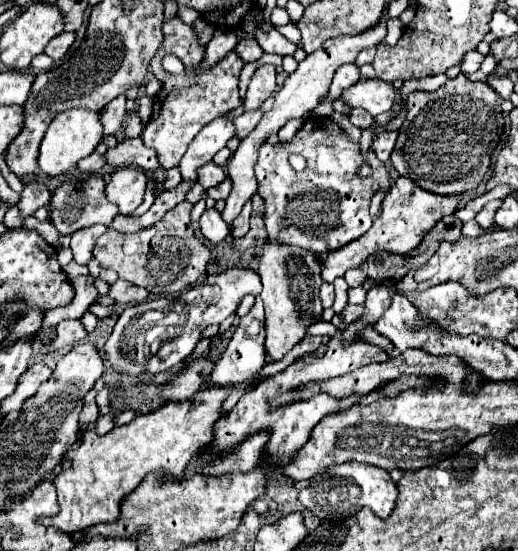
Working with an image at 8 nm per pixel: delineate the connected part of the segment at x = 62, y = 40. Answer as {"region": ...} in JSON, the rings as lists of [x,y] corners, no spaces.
{"region":[[[62,32],[60,36],[56,36],[56,38],[52,38],[52,40],[48,42],[44,54],[48,54],[52,60],[60,60],[60,58],[64,58],[66,52],[68,52],[68,48],[72,46],[74,38],[76,38],[74,32]]]}

